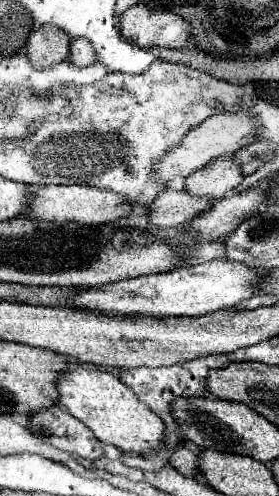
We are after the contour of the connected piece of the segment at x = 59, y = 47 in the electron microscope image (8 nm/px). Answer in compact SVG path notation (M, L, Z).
M49 25L31 33L27 41L27 57L35 69L49 69L69 57L69 37Z

